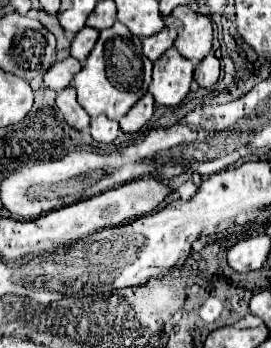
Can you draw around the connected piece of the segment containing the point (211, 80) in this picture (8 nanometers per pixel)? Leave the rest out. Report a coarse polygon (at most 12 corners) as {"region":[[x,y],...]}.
{"region":[[214,56],[194,68],[194,80],[202,88],[214,86],[220,62]]}

